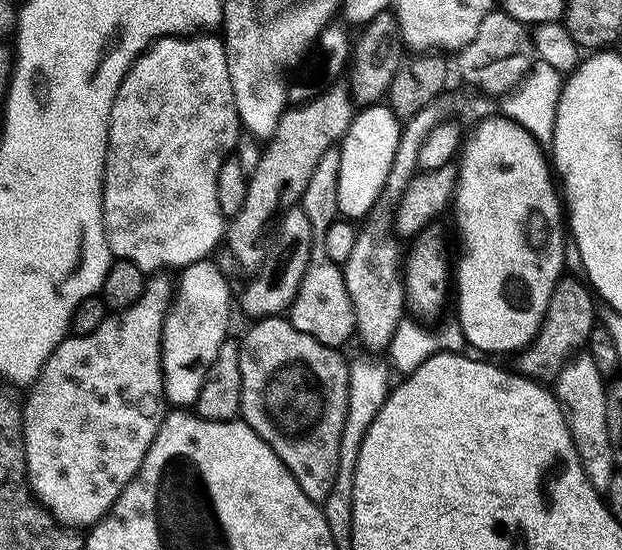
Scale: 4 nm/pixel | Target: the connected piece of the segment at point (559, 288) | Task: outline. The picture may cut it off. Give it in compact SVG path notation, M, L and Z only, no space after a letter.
M581 276L559 277L552 291L552 299L548 303L548 311L540 331L533 341L513 358L513 361L515 360L513 368L523 377L530 377L533 381L546 383L557 378L566 362L589 342L590 332L596 328L594 301L596 302L596 294L593 288Z

